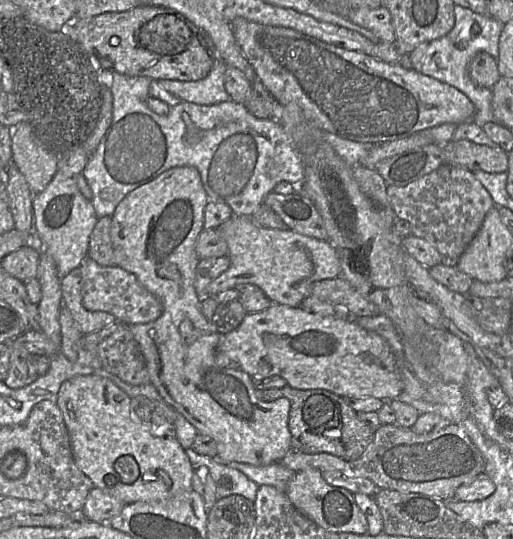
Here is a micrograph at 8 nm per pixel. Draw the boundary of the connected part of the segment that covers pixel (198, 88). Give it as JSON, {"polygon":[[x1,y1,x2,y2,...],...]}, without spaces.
{"polygon":[[217,60,208,75,198,81,157,80,159,86,181,101,199,105,214,105,230,100,224,86,227,65]]}

